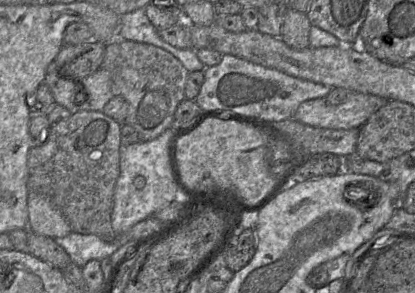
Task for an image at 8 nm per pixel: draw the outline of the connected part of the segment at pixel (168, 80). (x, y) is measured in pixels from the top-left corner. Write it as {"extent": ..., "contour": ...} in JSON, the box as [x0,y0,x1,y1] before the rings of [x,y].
{"extent":[102,40,188,141],"contour":[[[124,40],[122,42],[107,42],[102,69],[107,70],[112,78],[112,91],[115,96],[122,96],[129,104],[125,123],[133,126],[140,141],[151,141],[160,136],[166,129],[173,126],[177,106],[185,100],[185,84],[188,70],[171,53],[145,43]]]}

